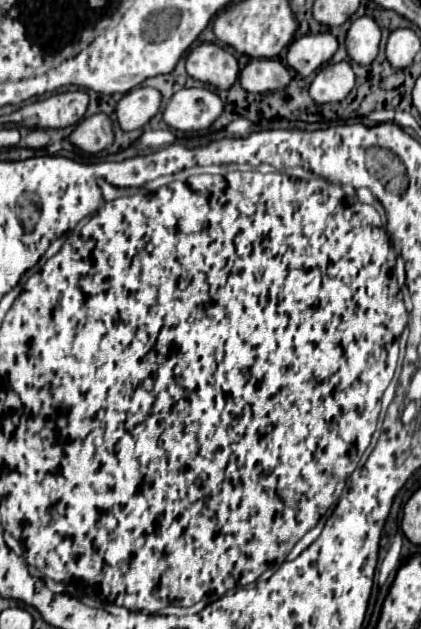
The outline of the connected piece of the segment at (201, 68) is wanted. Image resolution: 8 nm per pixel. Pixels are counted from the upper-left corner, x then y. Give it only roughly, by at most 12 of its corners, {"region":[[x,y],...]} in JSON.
{"region":[[215,43],[187,55],[187,73],[213,87],[229,89],[237,59]]}

